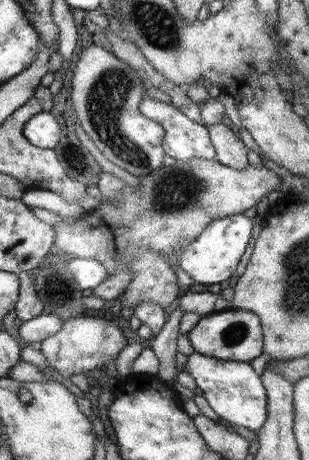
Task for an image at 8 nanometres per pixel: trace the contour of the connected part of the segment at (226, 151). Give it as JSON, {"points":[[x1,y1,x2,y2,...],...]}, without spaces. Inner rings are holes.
{"points":[[223,124,205,126,215,151,215,161,223,166,243,171,247,165,246,147,232,130]]}

